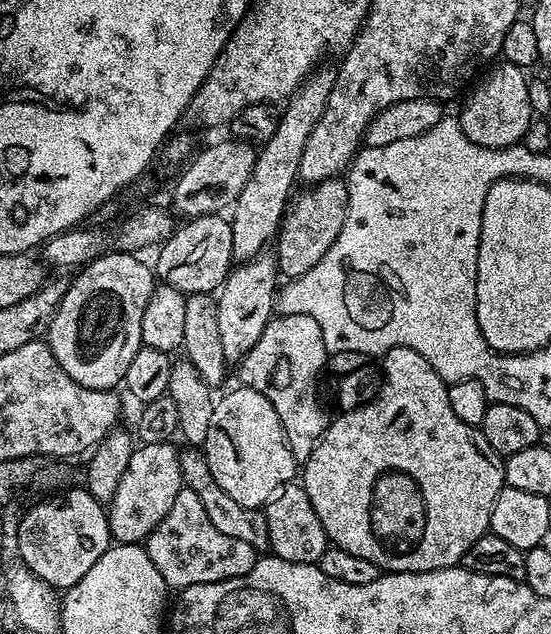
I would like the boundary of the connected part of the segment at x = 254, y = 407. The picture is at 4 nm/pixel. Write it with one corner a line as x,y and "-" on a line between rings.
243,385
236,387
215,402
210,432
202,450
219,487
240,505
258,509
295,478
298,464
274,405
257,390

